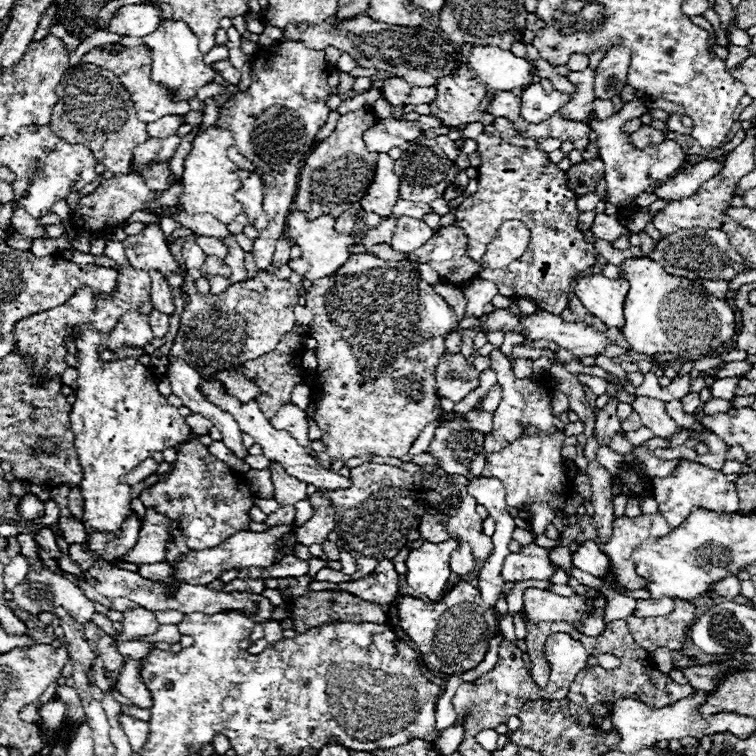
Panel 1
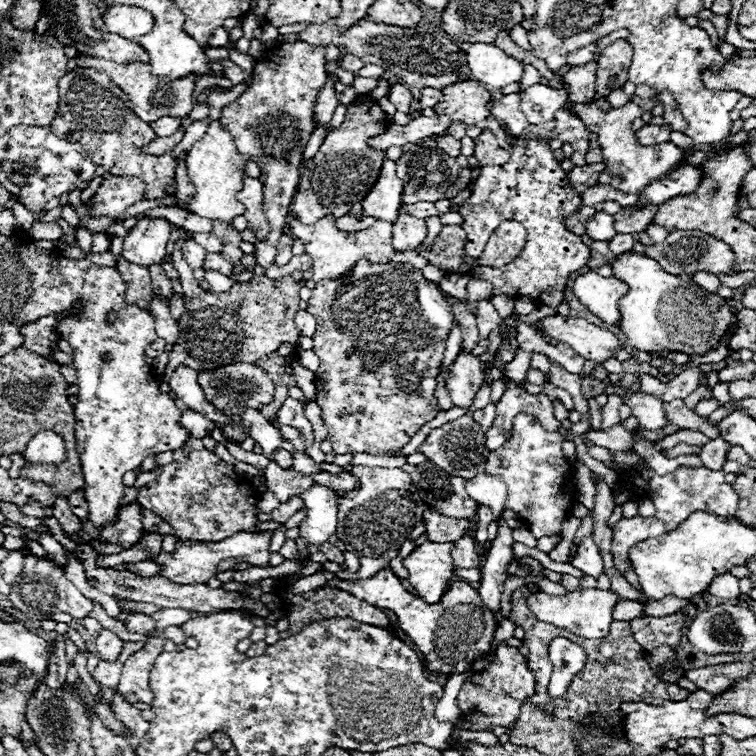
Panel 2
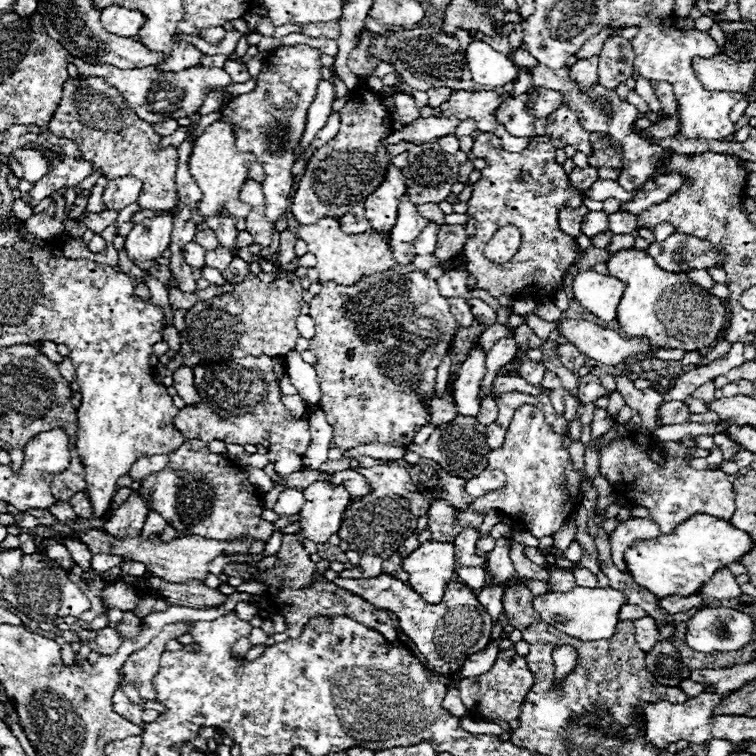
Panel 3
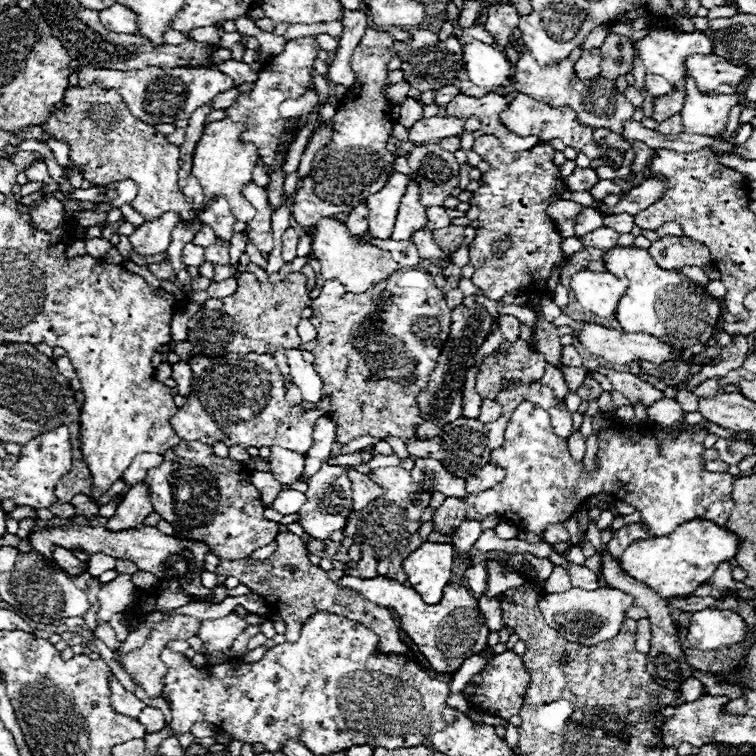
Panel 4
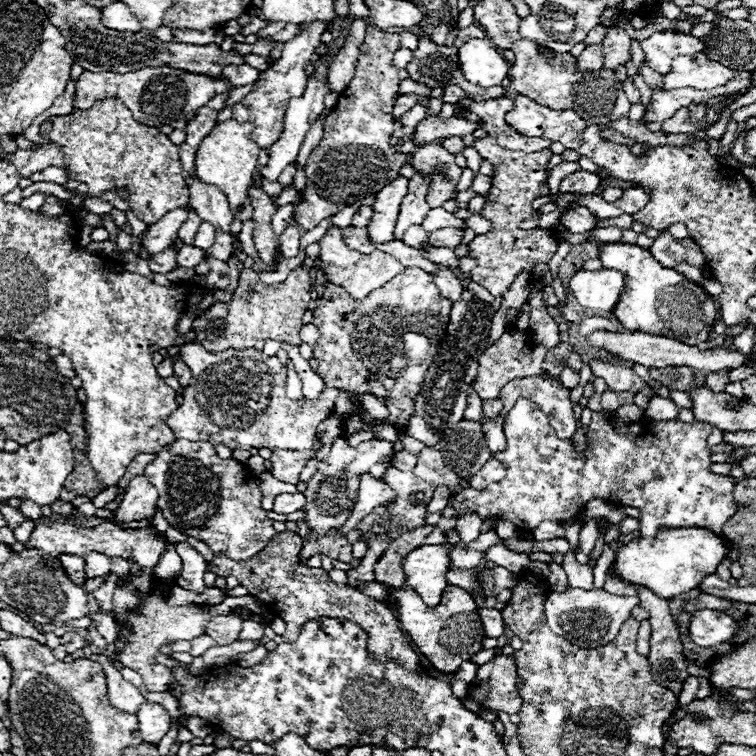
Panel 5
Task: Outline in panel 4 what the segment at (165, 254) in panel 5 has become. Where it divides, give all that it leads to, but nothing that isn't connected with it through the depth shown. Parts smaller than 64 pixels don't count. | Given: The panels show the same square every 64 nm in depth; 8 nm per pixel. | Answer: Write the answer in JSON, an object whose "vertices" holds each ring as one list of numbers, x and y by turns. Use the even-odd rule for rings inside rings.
{"vertices":[[168,258,158,264,148,264,148,270,152,270,152,274,156,274,156,278,160,278,160,280,168,280,172,276,172,266,170,266]]}

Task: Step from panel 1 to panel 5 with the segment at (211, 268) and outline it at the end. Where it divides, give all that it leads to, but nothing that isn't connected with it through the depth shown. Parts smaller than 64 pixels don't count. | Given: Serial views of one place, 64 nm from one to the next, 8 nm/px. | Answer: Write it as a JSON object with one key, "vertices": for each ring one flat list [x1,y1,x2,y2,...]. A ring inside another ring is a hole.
{"vertices":[[216,230,216,242,206,250,206,254,226,262,230,258,230,252,232,252,232,236,224,234,222,230]]}

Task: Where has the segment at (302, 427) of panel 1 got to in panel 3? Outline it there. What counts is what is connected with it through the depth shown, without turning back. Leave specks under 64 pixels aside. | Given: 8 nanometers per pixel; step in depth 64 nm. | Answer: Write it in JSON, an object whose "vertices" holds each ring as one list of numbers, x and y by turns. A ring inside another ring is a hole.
{"vertices":[[298,394,296,396,282,396,282,402,284,402,284,406,288,406,288,412,292,414,292,418,302,418,306,404]]}

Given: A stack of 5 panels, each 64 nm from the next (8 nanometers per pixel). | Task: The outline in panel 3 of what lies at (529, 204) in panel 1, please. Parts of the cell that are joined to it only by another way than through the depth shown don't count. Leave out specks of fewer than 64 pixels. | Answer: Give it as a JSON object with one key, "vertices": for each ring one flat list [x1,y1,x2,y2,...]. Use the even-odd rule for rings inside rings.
{"vertices":[[482,132,474,138,472,154,486,160,486,168,480,172,472,198,466,202,466,216,476,220,476,234,470,236,464,246,464,256,468,260,466,270,476,278,478,288,484,288,494,298,508,294,554,300,566,270,576,264,582,252,576,240,560,230,558,214,566,206,582,206,582,192,570,186,568,174,556,162,556,148,550,144,550,138,532,138,528,150,512,154,498,146,494,134],[504,224,516,224,522,228,522,250,506,264,506,268,498,268,482,254,490,236]]}

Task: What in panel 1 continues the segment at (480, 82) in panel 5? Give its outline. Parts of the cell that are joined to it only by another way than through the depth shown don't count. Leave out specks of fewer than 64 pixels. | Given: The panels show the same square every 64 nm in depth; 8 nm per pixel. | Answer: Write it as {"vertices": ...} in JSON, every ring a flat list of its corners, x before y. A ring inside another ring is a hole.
{"vertices":[[474,46,468,56,468,66,486,90,514,90,532,84,534,62,514,56,498,46]]}

